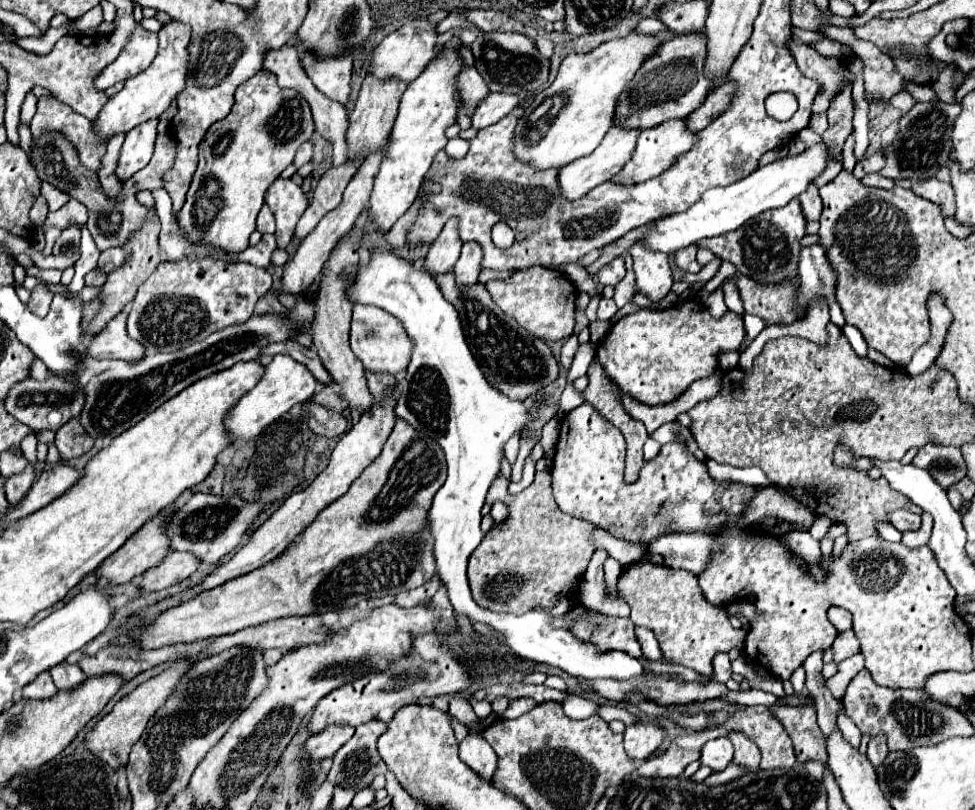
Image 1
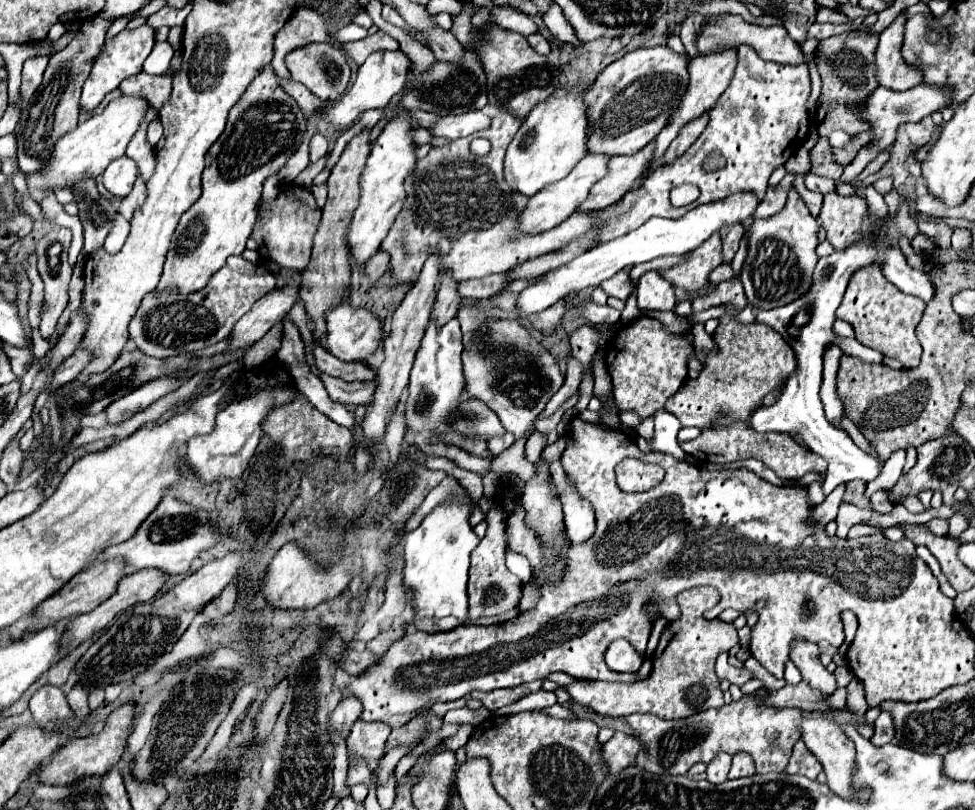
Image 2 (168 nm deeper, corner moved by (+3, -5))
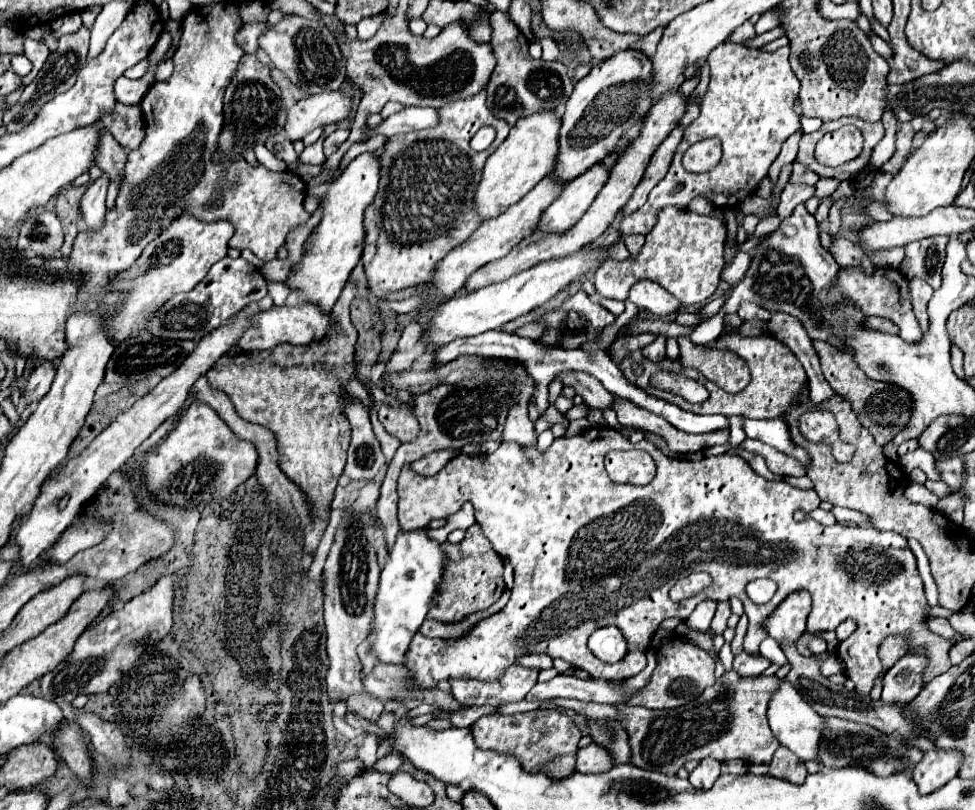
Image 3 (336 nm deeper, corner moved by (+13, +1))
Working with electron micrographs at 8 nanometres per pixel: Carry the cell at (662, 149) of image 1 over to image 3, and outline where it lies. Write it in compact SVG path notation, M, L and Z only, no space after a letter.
M602 162L594 164L584 174L570 180L562 196L544 210L538 228L548 232L562 232L566 228L572 228L580 220L580 216L590 208L606 180L608 170Z

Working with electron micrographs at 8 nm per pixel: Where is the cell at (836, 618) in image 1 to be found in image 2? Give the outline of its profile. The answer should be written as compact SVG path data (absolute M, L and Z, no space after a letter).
M846 612L842 614L842 622L844 622L844 634L846 634L846 642L850 644L854 640L854 634L856 634L856 628L858 628L858 620L852 612Z

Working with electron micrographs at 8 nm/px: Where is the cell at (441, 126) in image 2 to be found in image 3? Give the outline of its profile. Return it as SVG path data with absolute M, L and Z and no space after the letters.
M404 108L398 114L392 114L386 118L376 130L368 128L368 134L384 134L384 136L394 136L394 134L406 134L406 132L416 132L424 128L434 128L438 126L440 116L438 110L434 108Z

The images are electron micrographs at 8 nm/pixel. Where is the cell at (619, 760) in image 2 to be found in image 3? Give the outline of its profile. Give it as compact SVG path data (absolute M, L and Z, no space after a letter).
M592 742L586 748L578 750L578 762L576 770L578 772L608 772L612 768L612 754L606 752L604 746Z

